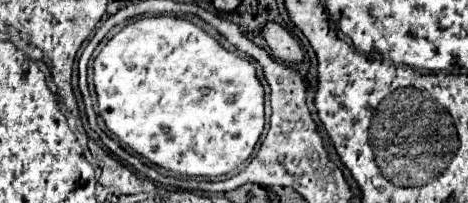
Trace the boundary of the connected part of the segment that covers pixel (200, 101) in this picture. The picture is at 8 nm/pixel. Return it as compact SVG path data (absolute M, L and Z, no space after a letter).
M149 16L149 18L139 18L131 24L127 24L121 32L117 32L99 52L99 56L95 58L93 64L93 82L95 82L95 92L97 92L97 102L99 102L99 114L105 120L105 126L131 150L135 150L139 156L147 158L149 162L153 162L155 166L161 166L169 172L177 172L183 176L225 176L231 170L239 168L253 152L261 132L263 132L263 86L257 80L255 74L255 66L235 54L231 54L229 50L225 50L219 42L215 42L209 34L205 34L199 26L181 20L181 18L173 18L173 16Z

